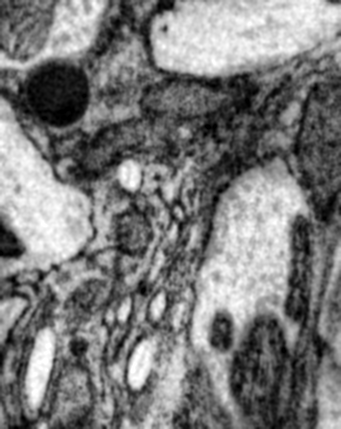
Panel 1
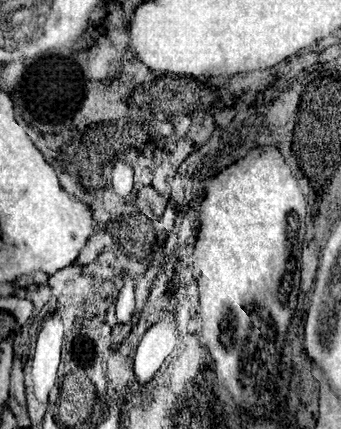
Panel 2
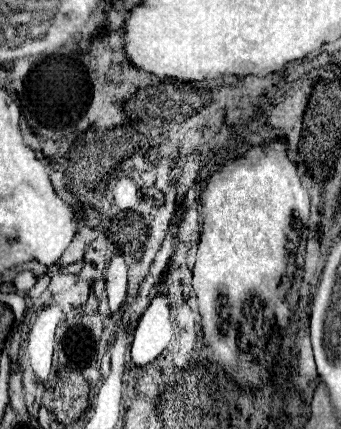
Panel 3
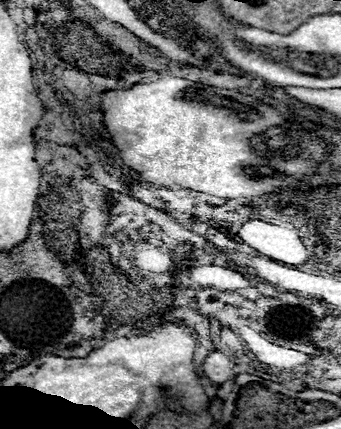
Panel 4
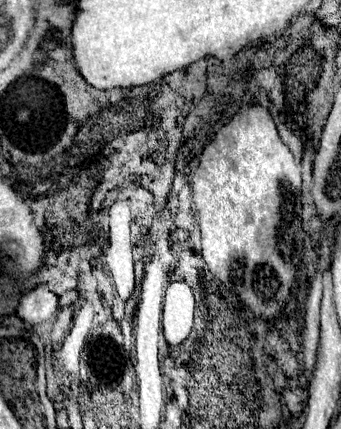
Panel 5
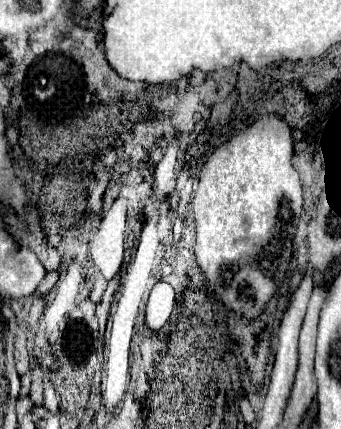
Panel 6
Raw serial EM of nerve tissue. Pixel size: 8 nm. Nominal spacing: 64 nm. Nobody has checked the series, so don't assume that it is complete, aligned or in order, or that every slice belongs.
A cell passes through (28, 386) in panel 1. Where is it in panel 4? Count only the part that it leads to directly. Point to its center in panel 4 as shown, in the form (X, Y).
(277, 357)

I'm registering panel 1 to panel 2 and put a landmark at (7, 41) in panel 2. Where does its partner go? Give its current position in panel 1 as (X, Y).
(12, 45)

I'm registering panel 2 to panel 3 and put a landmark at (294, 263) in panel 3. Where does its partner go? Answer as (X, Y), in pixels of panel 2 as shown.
(289, 259)

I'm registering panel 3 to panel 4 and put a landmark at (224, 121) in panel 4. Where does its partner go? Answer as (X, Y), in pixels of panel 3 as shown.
(269, 257)

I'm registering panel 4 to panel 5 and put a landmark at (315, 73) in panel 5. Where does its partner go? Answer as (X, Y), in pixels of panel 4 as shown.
(81, 33)

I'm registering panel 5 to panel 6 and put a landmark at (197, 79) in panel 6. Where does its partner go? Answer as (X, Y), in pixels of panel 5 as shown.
(169, 76)

